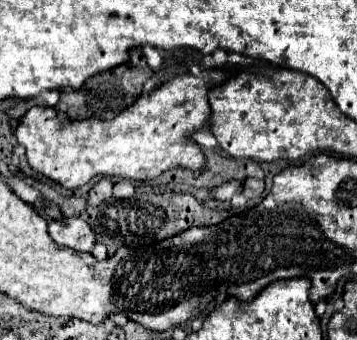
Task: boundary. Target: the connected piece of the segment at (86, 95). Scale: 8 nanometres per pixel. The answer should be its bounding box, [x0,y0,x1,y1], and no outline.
[56,53,152,119]

